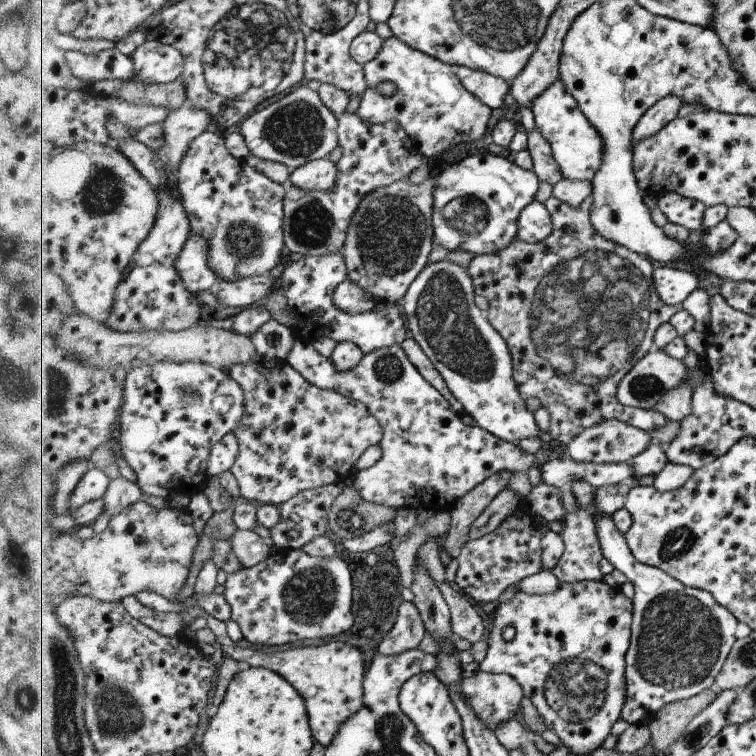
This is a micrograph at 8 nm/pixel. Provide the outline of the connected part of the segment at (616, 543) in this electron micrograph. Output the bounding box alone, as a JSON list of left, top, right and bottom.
[598,514,739,726]

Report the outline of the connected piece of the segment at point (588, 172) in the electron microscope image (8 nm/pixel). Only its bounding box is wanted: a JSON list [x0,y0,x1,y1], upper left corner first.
[531,81,606,182]

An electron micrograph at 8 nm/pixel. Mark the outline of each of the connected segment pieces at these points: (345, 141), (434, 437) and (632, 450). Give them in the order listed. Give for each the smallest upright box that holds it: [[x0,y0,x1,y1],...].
[[284,112,433,256],[285,339,541,513],[566,419,654,465]]

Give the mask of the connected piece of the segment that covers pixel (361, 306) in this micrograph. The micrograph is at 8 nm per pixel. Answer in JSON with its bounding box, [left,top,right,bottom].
[334,278,379,315]

